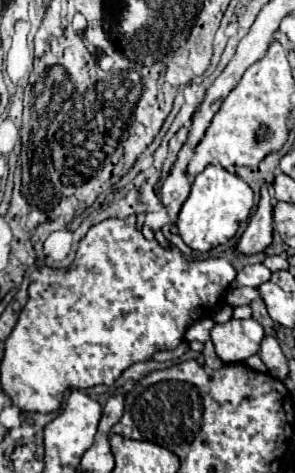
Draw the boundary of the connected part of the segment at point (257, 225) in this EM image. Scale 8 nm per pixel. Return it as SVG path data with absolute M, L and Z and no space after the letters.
M262 184L262 198L258 202L256 214L250 218L246 232L238 242L242 254L258 254L272 242L272 204L270 204L270 184Z

